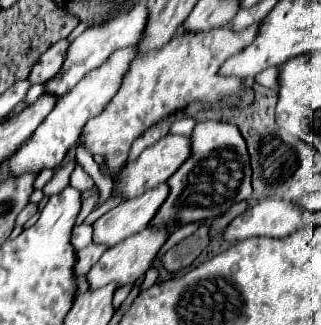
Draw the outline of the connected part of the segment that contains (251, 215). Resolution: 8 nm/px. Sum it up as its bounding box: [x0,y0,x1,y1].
[224,198,302,242]

